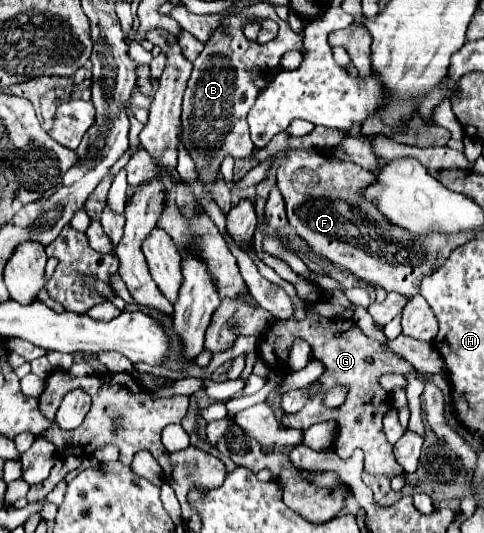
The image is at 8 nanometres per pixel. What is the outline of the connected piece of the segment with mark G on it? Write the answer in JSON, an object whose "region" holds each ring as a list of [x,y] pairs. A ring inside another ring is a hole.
{"region":[[[308,312],[306,318],[300,322],[296,318],[276,320],[274,326],[270,326],[260,338],[260,346],[258,346],[260,360],[266,362],[266,366],[272,368],[274,372],[284,374],[288,370],[288,366],[286,366],[288,356],[290,356],[290,350],[292,350],[292,344],[296,338],[302,338],[310,344],[312,358],[322,362],[324,372],[318,378],[320,390],[308,398],[306,406],[300,412],[282,416],[282,426],[306,430],[318,422],[334,422],[336,424],[336,440],[334,440],[332,448],[340,458],[346,458],[356,448],[360,448],[364,452],[364,472],[388,476],[388,478],[400,476],[402,466],[396,462],[392,444],[386,440],[384,428],[382,428],[382,418],[390,412],[392,402],[390,402],[388,392],[382,390],[378,378],[382,374],[404,374],[406,376],[410,372],[416,372],[414,366],[408,360],[404,360],[400,354],[392,352],[388,346],[382,346],[378,340],[368,338],[354,324],[354,320],[328,320],[328,318],[320,318],[312,312]],[[366,358],[374,358],[374,362],[368,364]],[[338,384],[344,384],[350,388],[348,398],[344,402],[344,408],[328,410],[322,406],[322,398],[330,388],[334,388]]]}

